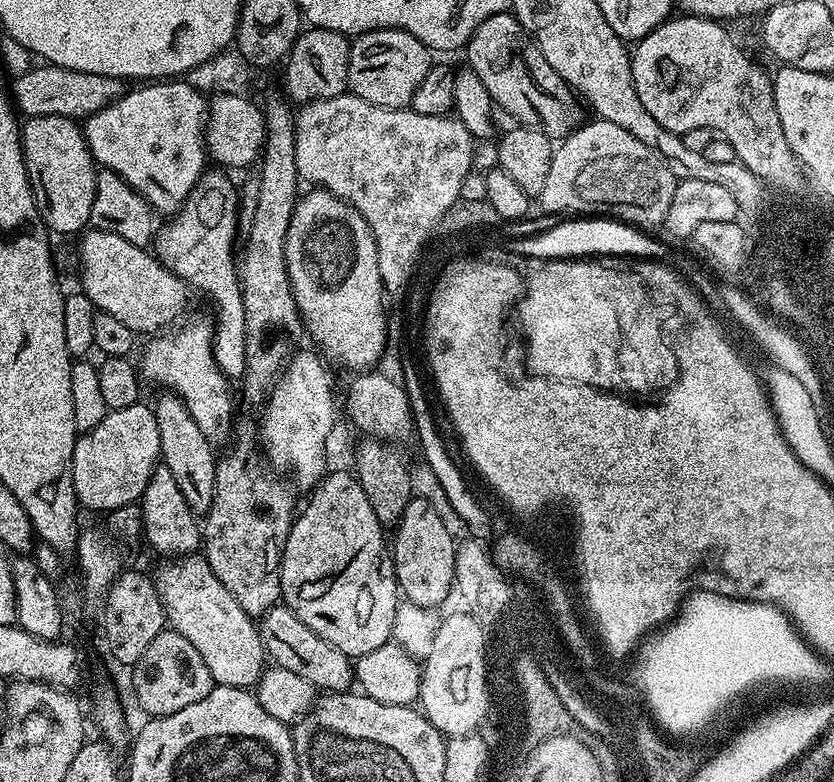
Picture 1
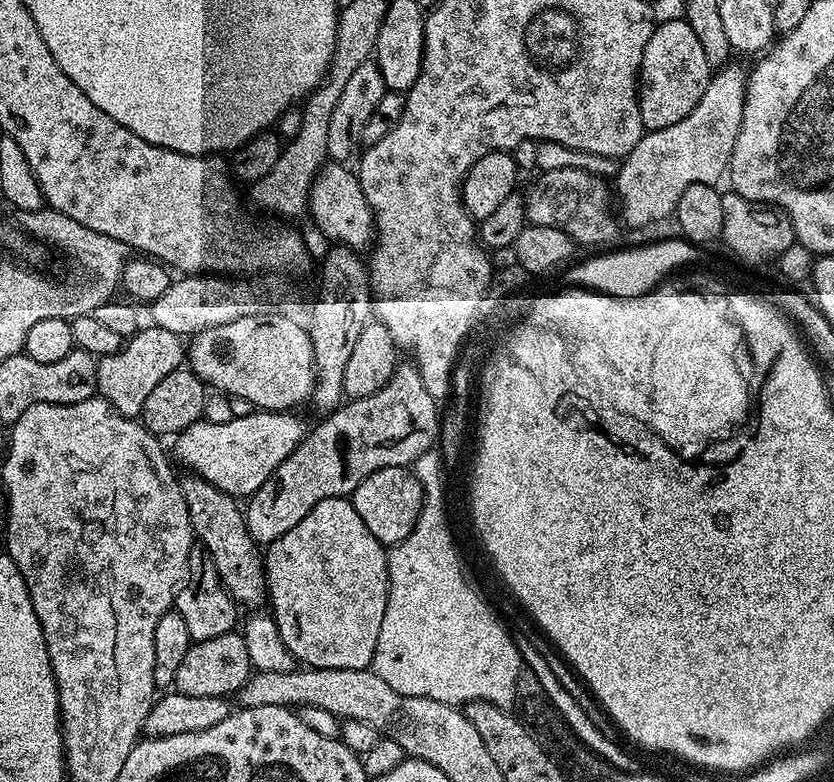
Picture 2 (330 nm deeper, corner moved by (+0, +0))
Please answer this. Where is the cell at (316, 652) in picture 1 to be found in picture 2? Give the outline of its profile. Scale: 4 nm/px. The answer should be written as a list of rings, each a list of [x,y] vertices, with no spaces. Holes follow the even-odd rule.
[[[184,474],[179,477],[179,482],[182,494],[186,498],[186,510],[190,514],[195,539],[208,551],[210,558],[216,563],[224,589],[231,594],[237,605],[244,607],[245,604],[248,610],[259,609],[261,607],[259,604],[265,603],[268,595],[268,580],[264,577],[264,552],[261,545],[256,544],[254,538],[250,538],[250,530],[244,521],[244,508],[236,505],[239,504],[237,497],[218,490],[218,486],[206,482],[201,476]]]

